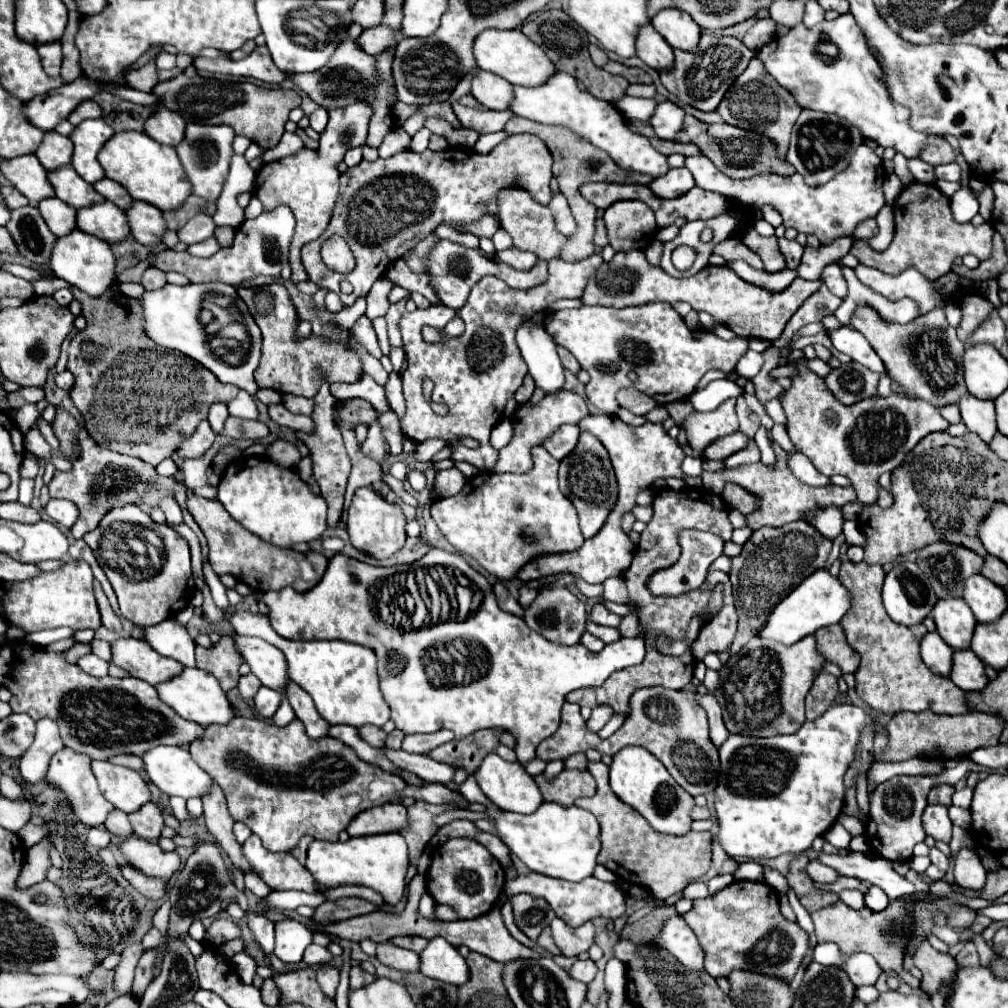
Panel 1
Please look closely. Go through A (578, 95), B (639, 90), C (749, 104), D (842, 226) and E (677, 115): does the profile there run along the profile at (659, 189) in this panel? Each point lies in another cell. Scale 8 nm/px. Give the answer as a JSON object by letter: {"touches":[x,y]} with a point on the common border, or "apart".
{"A":{"touches":[663,174]},"B":"apart","C":"apart","D":{"touches":[691,174]},"E":"apart"}

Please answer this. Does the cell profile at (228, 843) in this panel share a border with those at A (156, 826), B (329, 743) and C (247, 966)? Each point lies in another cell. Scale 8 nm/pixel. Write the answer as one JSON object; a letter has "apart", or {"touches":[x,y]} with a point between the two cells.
{"A":"apart","B":{"touches":[225,800]},"C":"apart"}

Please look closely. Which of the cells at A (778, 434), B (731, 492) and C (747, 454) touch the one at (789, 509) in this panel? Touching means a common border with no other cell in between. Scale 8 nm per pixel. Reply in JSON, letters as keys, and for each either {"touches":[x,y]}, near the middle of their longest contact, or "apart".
{"A":{"touches":[780,446]},"B":{"touches":[743,489]},"C":{"touches":[742,464]}}

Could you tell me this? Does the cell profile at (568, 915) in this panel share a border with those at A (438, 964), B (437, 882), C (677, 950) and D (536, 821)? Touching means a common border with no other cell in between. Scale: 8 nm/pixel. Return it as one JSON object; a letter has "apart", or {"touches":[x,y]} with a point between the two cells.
{"A":"apart","B":{"touches":[504,888]},"C":"apart","D":{"touches":[558,877]}}

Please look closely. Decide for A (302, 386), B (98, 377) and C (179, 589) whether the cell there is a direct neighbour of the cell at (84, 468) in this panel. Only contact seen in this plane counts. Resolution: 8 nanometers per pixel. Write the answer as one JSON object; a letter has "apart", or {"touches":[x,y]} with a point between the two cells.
{"A":"apart","B":{"touches":[116,451]},"C":{"touches":[105,514]}}

